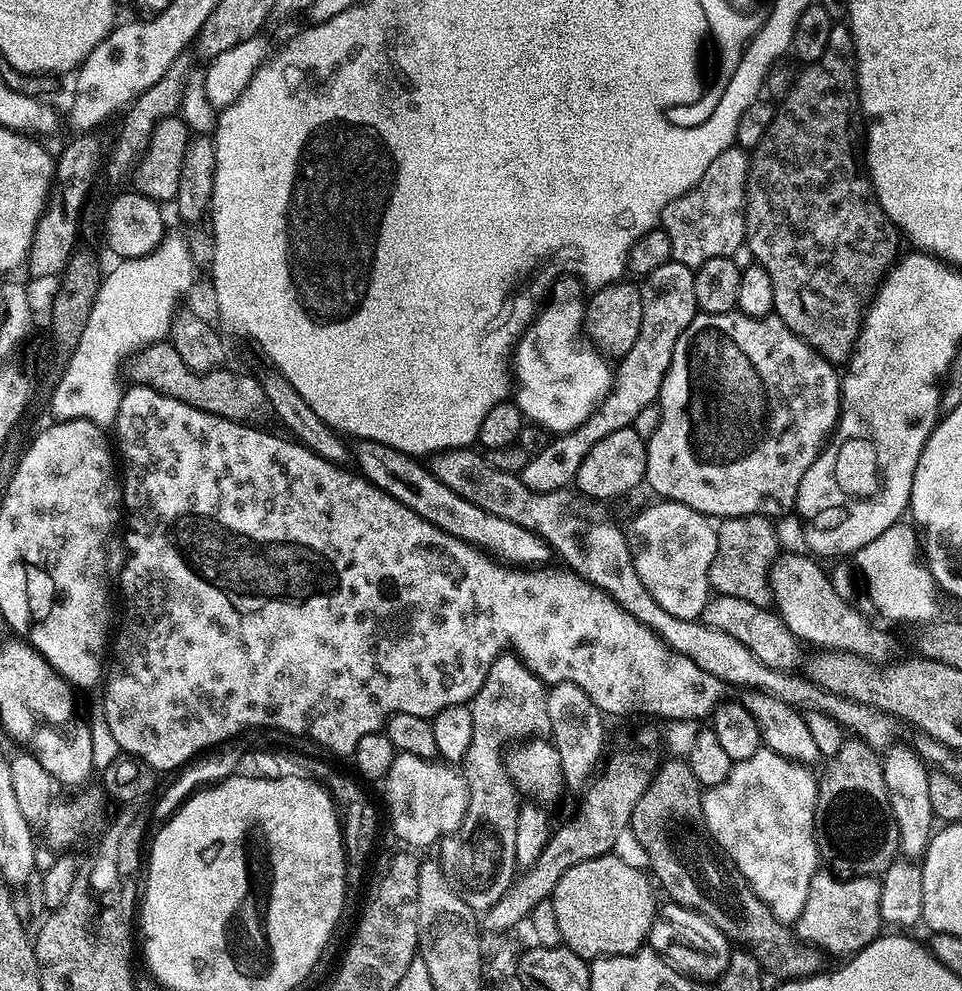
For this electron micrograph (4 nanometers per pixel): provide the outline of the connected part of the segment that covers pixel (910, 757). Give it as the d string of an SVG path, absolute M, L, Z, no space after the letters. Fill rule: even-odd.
M889 749L882 760L886 778L886 794L894 814L894 822L898 826L899 855L916 862L923 857L934 831L934 817L930 804L930 782L928 781L930 772L911 749L898 749Z

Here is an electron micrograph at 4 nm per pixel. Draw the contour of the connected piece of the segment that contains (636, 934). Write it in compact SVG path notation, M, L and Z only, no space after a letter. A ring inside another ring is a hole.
M616 855L590 858L586 862L578 862L578 866L570 866L570 870L566 870L562 878L558 878L558 886L554 886L550 897L554 915L558 918L558 930L563 947L569 948L574 954L589 962L597 960L600 956L625 956L631 952L639 952L645 947L656 917L657 889L649 873L643 867L635 868L630 861Z

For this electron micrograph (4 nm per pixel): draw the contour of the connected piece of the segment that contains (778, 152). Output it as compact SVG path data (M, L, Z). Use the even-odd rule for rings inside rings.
M844 22L833 23L830 30L830 42L822 58L813 64L805 64L795 73L792 88L772 113L770 130L762 134L756 148L751 149L748 161L748 181L746 182L746 202L744 203L744 243L750 246L755 263L761 264L774 282L774 312L795 336L801 336L820 356L831 360L833 365L840 366L852 354L856 338L860 333L860 321L866 307L865 301L873 295L883 275L896 263L901 251L901 233L895 222L882 210L876 197L876 189L862 163L862 113L860 111L860 89L856 87L856 47L852 41L849 25Z

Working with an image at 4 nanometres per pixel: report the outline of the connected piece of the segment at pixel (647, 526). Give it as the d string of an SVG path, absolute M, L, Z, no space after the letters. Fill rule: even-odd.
M666 499L656 503L660 504L642 509L626 524L634 570L638 570L642 586L650 590L654 602L666 614L683 620L700 620L710 599L708 571L714 562L714 550L718 550L717 525L685 504Z

